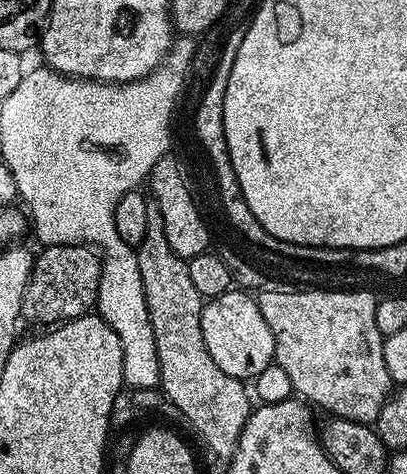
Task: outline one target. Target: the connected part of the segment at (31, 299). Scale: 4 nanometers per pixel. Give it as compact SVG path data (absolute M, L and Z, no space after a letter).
M52 244L40 251L35 255L32 274L29 276L28 286L25 287L24 300L21 303L23 319L26 322L42 324L38 326L52 326L87 315L95 307L98 299L102 263L97 251L81 244Z

